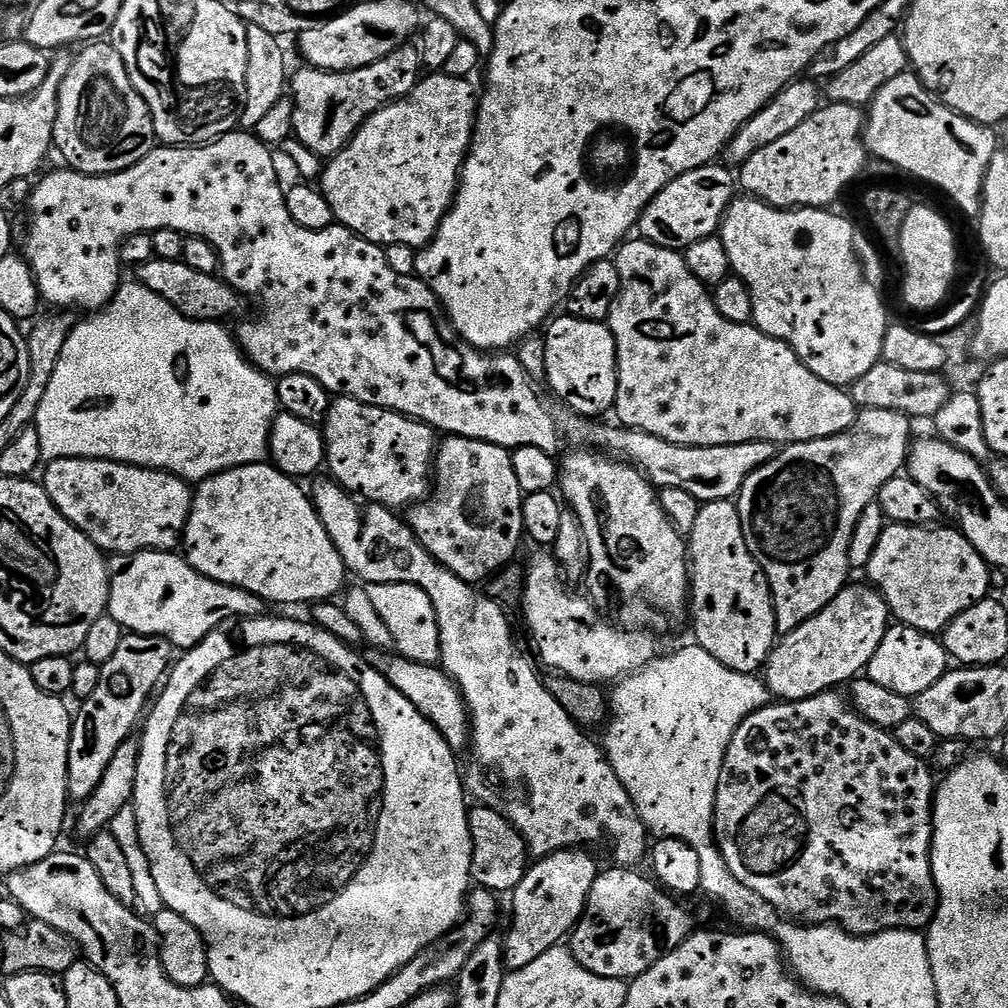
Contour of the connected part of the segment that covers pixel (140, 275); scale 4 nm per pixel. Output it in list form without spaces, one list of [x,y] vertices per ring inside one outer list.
[[[154,258],[150,262],[139,265],[135,272],[135,279],[139,283],[145,284],[150,290],[154,290],[154,294],[158,294],[158,298],[166,298],[166,302],[170,302],[170,306],[174,306],[182,315],[191,320],[224,322],[227,321],[227,316],[232,316],[239,310],[240,303],[242,303],[240,293],[231,288],[219,275],[202,274],[199,270],[193,270],[192,267],[186,266],[183,260],[158,260]]]

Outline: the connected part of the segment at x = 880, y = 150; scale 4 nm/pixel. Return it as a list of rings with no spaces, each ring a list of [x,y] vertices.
[[[911,71],[894,78],[894,82],[886,82],[870,111],[863,135],[869,153],[876,152],[878,159],[897,164],[902,171],[928,184],[937,184],[966,215],[975,217],[979,213],[984,175],[990,158],[998,151],[991,127],[976,124],[941,104]]]

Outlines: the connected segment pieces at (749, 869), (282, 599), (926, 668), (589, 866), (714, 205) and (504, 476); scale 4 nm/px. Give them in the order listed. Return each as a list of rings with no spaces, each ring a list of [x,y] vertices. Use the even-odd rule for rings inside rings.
[[[833,690],[818,694],[814,698],[806,698],[805,700],[772,702],[769,703],[767,708],[759,708],[757,712],[750,714],[742,722],[742,726],[738,726],[738,730],[726,750],[722,774],[718,778],[716,805],[714,806],[714,818],[712,819],[712,830],[716,837],[716,846],[719,848],[722,858],[726,862],[730,874],[734,874],[734,878],[738,878],[738,882],[742,882],[742,886],[754,890],[754,894],[758,894],[758,898],[762,898],[771,908],[776,909],[781,917],[791,918],[793,921],[803,925],[835,924],[846,929],[852,936],[873,936],[879,932],[889,932],[895,928],[911,928],[913,930],[927,929],[929,922],[932,920],[932,916],[936,913],[936,901],[938,899],[934,874],[932,873],[932,801],[938,787],[937,777],[932,777],[931,770],[924,765],[927,763],[921,757],[910,754],[910,750],[902,750],[902,746],[896,741],[895,735],[889,729],[874,726],[874,722],[870,722],[866,717],[861,716],[845,697],[843,700],[839,696],[840,694],[839,691]]]
[[[268,462],[238,466],[199,481],[182,541],[188,564],[198,574],[246,590],[269,605],[311,606],[339,597],[346,588],[342,554],[330,542],[311,495],[296,484]]]
[[[896,622],[888,627],[878,650],[874,650],[874,658],[870,658],[866,676],[885,690],[894,690],[894,694],[914,698],[922,694],[922,690],[930,690],[930,686],[934,686],[934,682],[938,682],[938,678],[942,678],[949,668],[948,651],[933,633],[914,630]]]
[[[564,848],[549,856],[541,856],[510,894],[512,929],[503,937],[505,969],[530,966],[534,958],[557,947],[584,917],[584,907],[598,875],[596,860],[579,848]]]
[[[713,162],[698,170],[690,170],[674,178],[674,182],[667,184],[648,203],[640,216],[639,235],[663,248],[687,250],[694,242],[719,233],[726,210],[737,196],[738,176],[731,167]]]
[[[448,436],[439,441],[434,476],[438,481],[434,491],[427,500],[417,502],[407,509],[406,522],[411,526],[412,533],[420,539],[420,545],[438,563],[446,566],[446,570],[458,574],[462,582],[483,585],[492,579],[495,572],[501,572],[507,564],[517,559],[516,551],[520,548],[520,540],[525,539],[522,522],[522,502],[525,495],[514,474],[511,451],[490,442]]]

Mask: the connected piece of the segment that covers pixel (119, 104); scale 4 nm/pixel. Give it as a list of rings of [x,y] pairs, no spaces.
[[[92,42],[87,46],[81,47],[80,52],[71,61],[66,78],[60,87],[60,97],[58,98],[58,118],[56,119],[56,134],[54,137],[55,147],[60,148],[60,152],[64,155],[64,160],[69,169],[85,172],[88,176],[108,176],[112,172],[121,172],[130,166],[134,166],[138,162],[142,162],[142,158],[146,158],[146,154],[150,154],[152,149],[157,147],[156,131],[154,130],[154,122],[150,110],[146,106],[146,102],[138,94],[138,90],[134,90],[134,86],[130,82],[130,74],[126,70],[126,66],[122,62],[122,54],[118,54],[118,50],[111,42]]]

